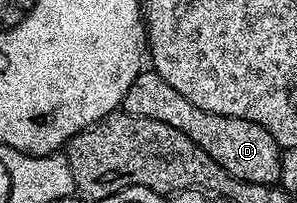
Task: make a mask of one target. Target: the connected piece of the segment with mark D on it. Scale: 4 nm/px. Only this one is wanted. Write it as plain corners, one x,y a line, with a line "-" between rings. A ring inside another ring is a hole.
141,71
130,83
130,91
124,96
123,112
135,117
158,119
158,123
166,123
174,127
174,131
182,131
182,135
189,137
214,163
218,163
231,177
246,183
260,183
274,185
280,179
279,145
265,129
258,123
250,123
246,119
214,115
210,111
202,111
202,107
194,107
186,95
178,95
166,79
162,79
154,71

